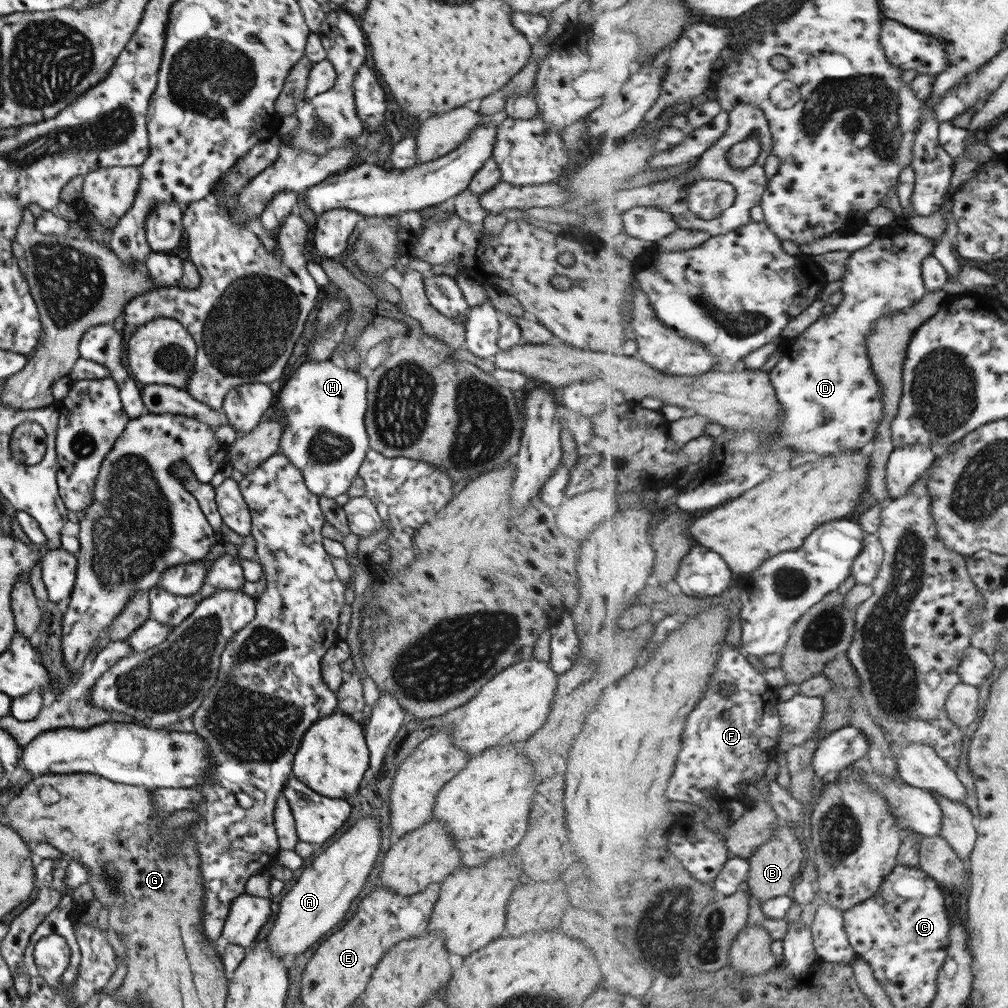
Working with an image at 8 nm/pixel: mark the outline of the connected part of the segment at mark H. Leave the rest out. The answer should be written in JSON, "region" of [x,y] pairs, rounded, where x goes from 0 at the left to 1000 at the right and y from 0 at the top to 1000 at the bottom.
{"region":[[[305,356],[277,386],[276,397],[276,405],[283,413],[283,420],[279,423],[275,448],[297,466],[305,487],[312,492],[330,495],[341,490],[355,470],[355,464],[367,445],[361,423],[363,373],[346,368],[333,358]]]}

